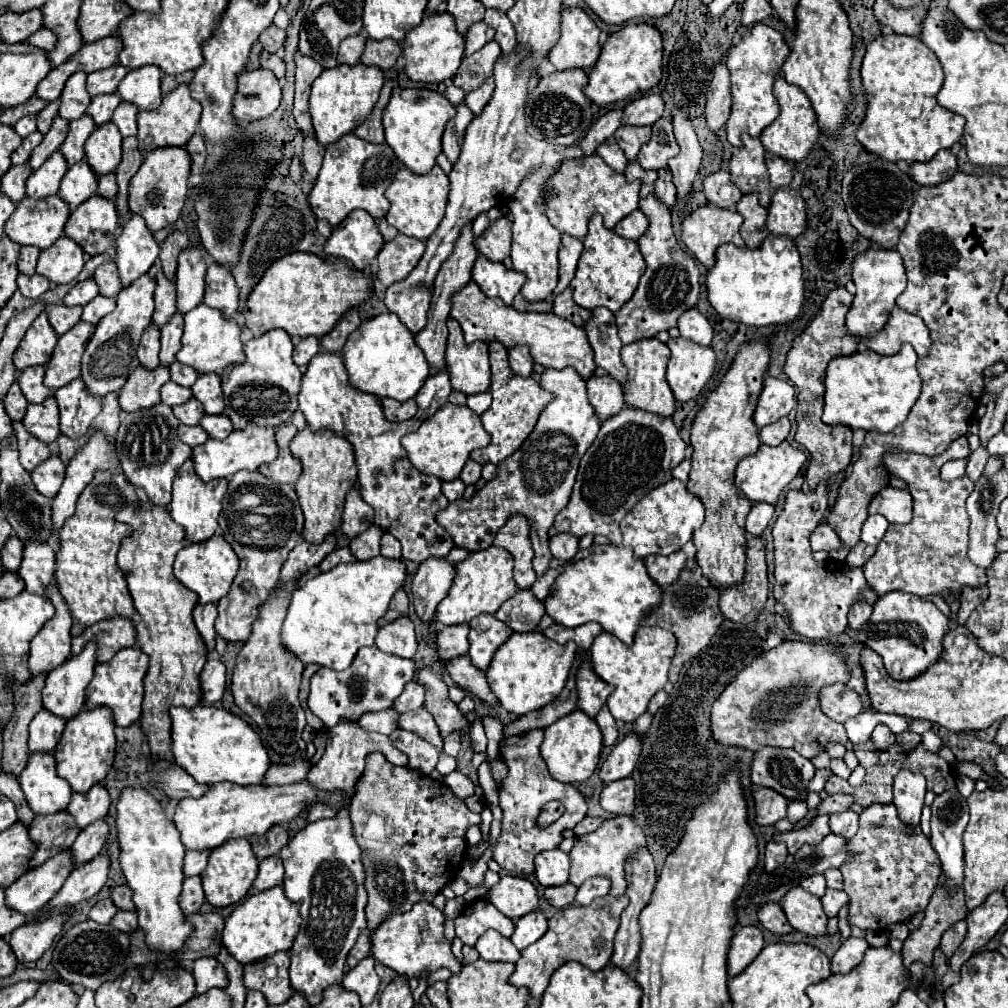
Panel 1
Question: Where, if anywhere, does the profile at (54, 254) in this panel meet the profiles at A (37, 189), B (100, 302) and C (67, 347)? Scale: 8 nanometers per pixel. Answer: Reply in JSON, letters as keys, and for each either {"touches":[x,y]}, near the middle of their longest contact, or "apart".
{"A":"apart","B":"apart","C":"apart"}

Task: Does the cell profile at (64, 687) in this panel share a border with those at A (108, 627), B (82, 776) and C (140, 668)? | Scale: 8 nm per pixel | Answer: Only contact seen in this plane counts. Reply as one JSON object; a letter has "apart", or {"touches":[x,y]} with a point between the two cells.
{"A":{"touches":[95,650]},"B":{"touches":[74,716]},"C":{"touches":[88,684]}}

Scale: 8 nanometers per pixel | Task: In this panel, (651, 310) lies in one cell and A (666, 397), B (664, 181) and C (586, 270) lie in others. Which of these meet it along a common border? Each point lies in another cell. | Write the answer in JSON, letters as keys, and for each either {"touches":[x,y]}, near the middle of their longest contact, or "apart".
{"A":{"touches":[639,338]},"B":{"touches":[662,202]},"C":{"touches":[642,256]}}

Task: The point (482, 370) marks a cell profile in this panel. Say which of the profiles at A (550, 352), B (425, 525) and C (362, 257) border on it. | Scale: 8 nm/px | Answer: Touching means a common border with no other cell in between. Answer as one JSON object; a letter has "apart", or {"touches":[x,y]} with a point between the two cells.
{"A":{"touches":[463,333]},"B":{"touches":[449,378]},"C":"apart"}

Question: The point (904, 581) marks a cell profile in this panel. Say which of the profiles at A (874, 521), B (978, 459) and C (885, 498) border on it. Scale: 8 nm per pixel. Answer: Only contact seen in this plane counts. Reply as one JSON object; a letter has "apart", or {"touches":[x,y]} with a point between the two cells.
{"A":{"touches":[884,535]},"B":{"touches":[969,478]},"C":{"touches":[911,512]}}

